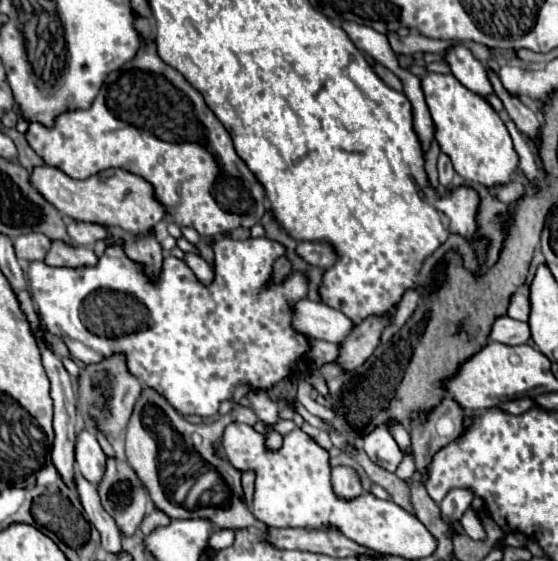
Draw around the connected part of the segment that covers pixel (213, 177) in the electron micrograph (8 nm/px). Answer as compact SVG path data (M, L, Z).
M145 17L135 19L135 31L143 37L139 53L127 61L123 69L107 77L91 107L63 111L55 117L51 127L29 121L25 133L27 143L47 165L57 167L75 179L87 179L89 175L115 165L143 177L153 185L155 199L167 209L167 215L179 225L193 227L201 237L213 237L237 227L249 229L261 223L267 211L265 189L235 153L231 135L205 105L203 95L179 71L161 61L155 41L151 39L151 25Z

